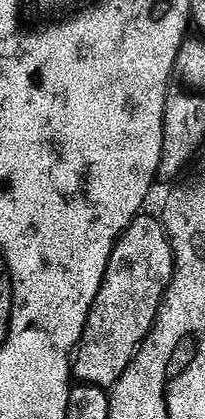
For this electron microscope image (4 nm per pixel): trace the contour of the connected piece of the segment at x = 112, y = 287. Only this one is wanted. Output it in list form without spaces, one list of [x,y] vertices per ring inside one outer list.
[[[149,213],[139,215],[112,249],[104,281],[88,313],[78,350],[74,352],[72,375],[79,384],[113,389],[120,377],[124,377],[124,369],[132,365],[143,341],[154,328],[173,276],[174,254],[165,227]]]

